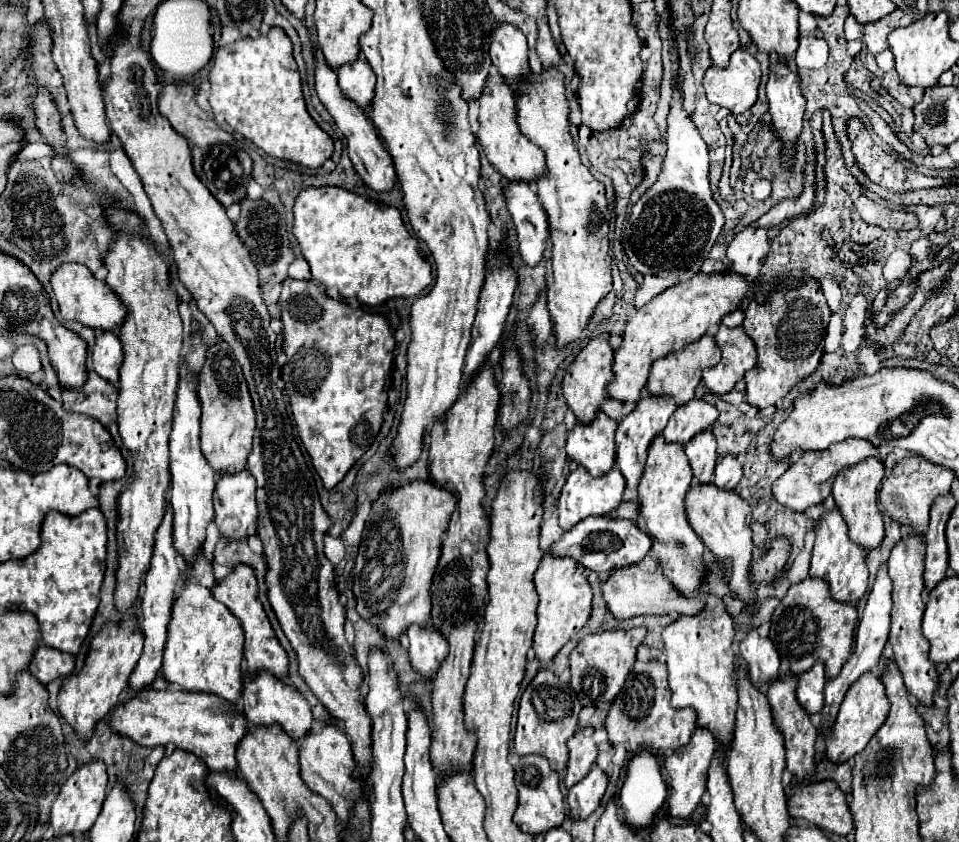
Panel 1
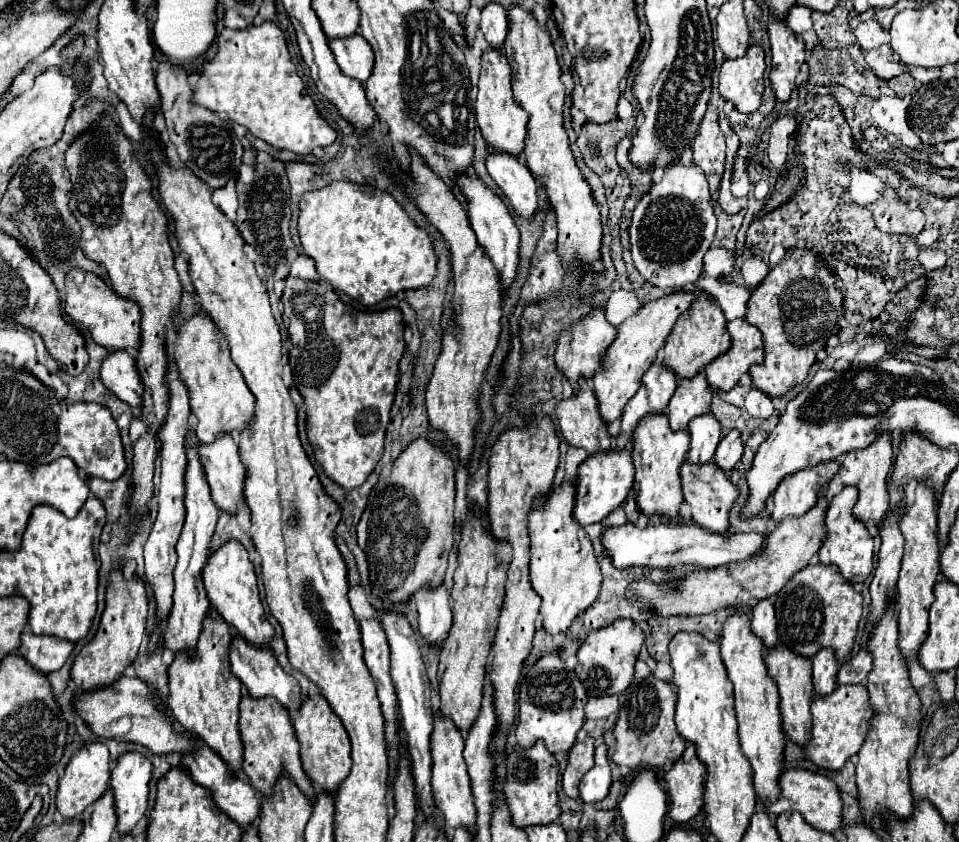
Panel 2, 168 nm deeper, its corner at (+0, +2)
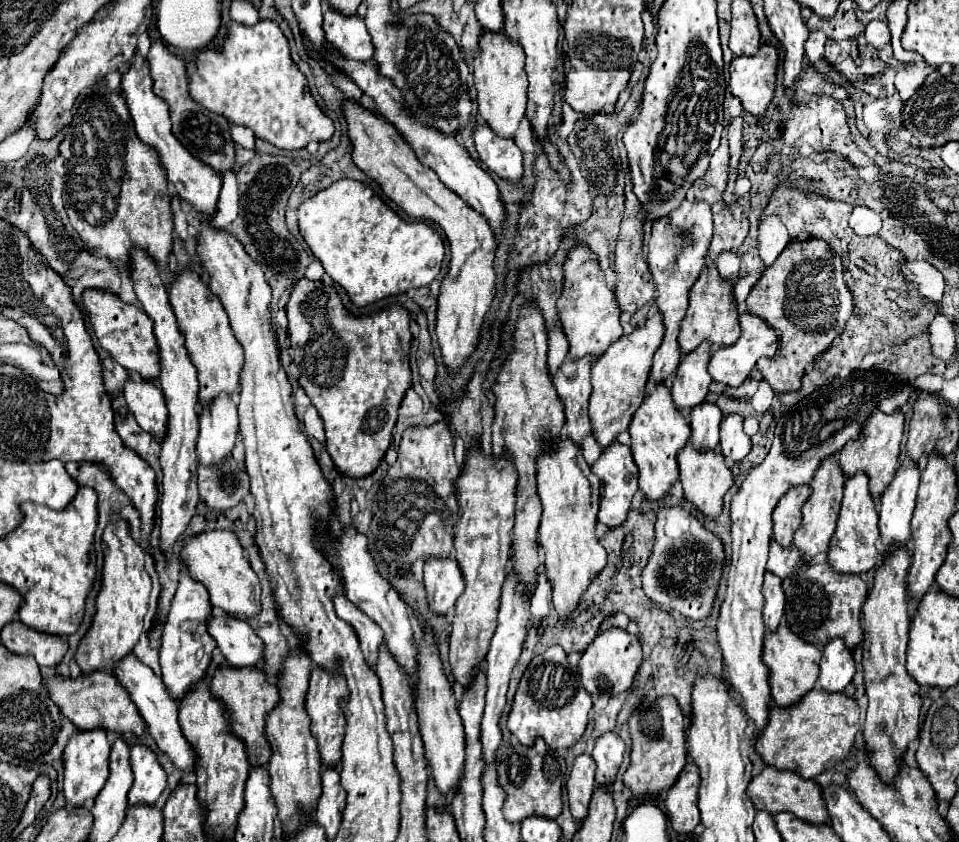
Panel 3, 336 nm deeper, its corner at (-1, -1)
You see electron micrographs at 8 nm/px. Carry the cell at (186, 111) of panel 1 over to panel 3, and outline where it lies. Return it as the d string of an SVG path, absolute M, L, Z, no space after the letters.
M151 41L151 49L147 53L147 63L149 63L149 73L153 79L153 91L157 97L167 101L169 111L171 111L171 121L173 121L173 135L201 161L217 169L219 173L225 169L231 169L235 163L235 143L229 135L229 121L223 115L217 115L213 111L205 111L199 103L195 103L189 95L187 89L187 75L185 75L185 63L181 57L173 55L167 51L167 47L159 41Z

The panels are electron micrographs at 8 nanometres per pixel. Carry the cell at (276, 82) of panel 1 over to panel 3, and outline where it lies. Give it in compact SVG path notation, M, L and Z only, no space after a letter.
M229 21L229 33L221 45L221 49L205 49L197 55L197 73L189 79L189 93L191 97L207 107L209 111L215 111L229 121L249 127L259 139L265 139L279 149L295 151L303 149L309 141L327 141L331 139L335 125L333 121L319 109L317 101L311 97L307 79L299 71L299 67L293 63L289 53L289 43L283 31L275 21L259 21L251 27Z

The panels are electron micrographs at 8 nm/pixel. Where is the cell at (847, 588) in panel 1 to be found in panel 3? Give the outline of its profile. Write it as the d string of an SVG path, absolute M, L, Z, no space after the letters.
M855 473L845 481L845 497L841 503L837 529L829 545L829 563L839 573L867 573L877 561L875 541L879 537L879 513L875 501L869 493L869 477L867 473Z

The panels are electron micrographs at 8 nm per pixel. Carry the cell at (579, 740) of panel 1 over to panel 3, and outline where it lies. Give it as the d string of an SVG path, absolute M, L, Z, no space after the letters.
M579 755L575 759L571 777L567 781L569 807L571 807L573 819L583 821L587 817L587 807L589 807L593 789L595 789L595 761L591 759L591 755Z

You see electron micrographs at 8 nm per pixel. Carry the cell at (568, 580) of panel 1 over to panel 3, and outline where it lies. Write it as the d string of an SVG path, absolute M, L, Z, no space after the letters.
M559 439L551 445L547 453L537 459L537 489L543 503L543 517L539 527L539 541L545 551L545 575L553 583L553 603L561 617L567 617L579 603L579 597L589 587L593 577L605 567L607 553L601 547L599 539L595 537L595 521L599 511L599 487L601 481L593 475L591 467L583 459L581 445L573 443L571 439Z

